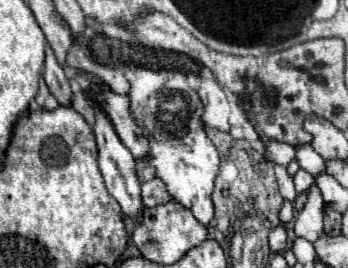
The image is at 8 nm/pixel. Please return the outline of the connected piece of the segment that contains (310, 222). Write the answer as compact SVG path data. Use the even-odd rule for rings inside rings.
M309 191L305 207L297 213L297 219L295 219L297 237L303 237L313 243L325 233L323 231L323 209L325 209L323 197L319 193Z

